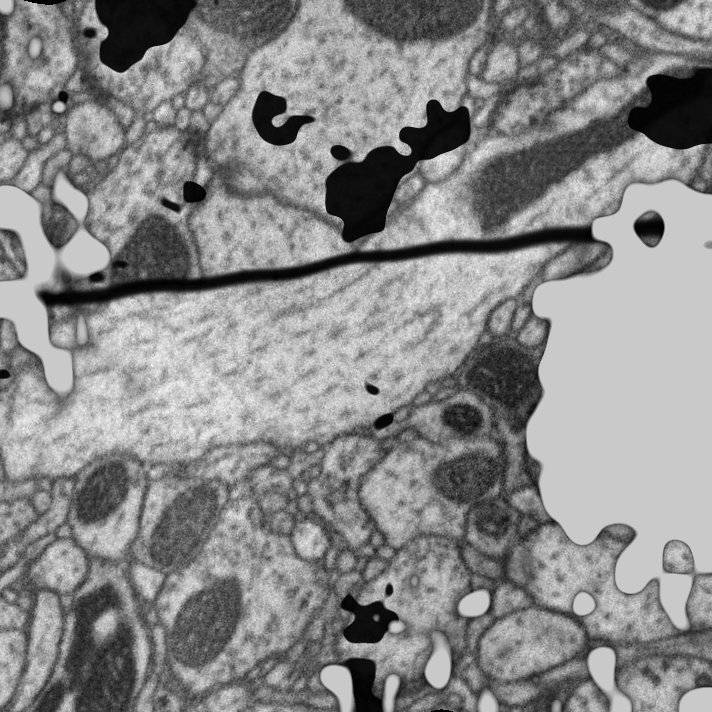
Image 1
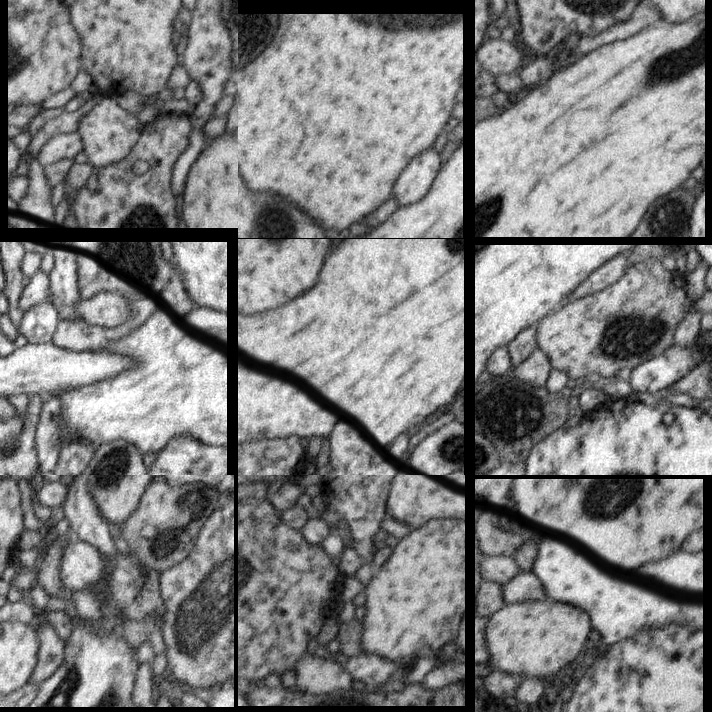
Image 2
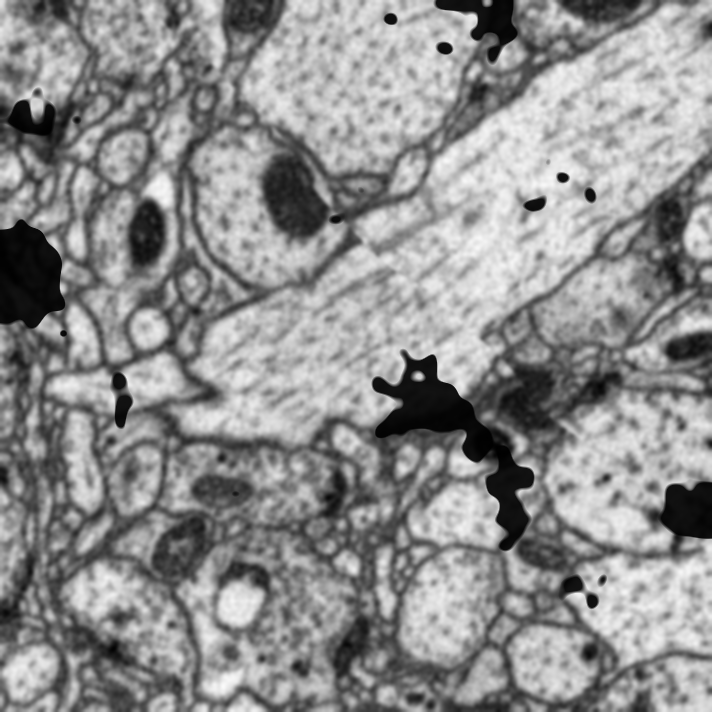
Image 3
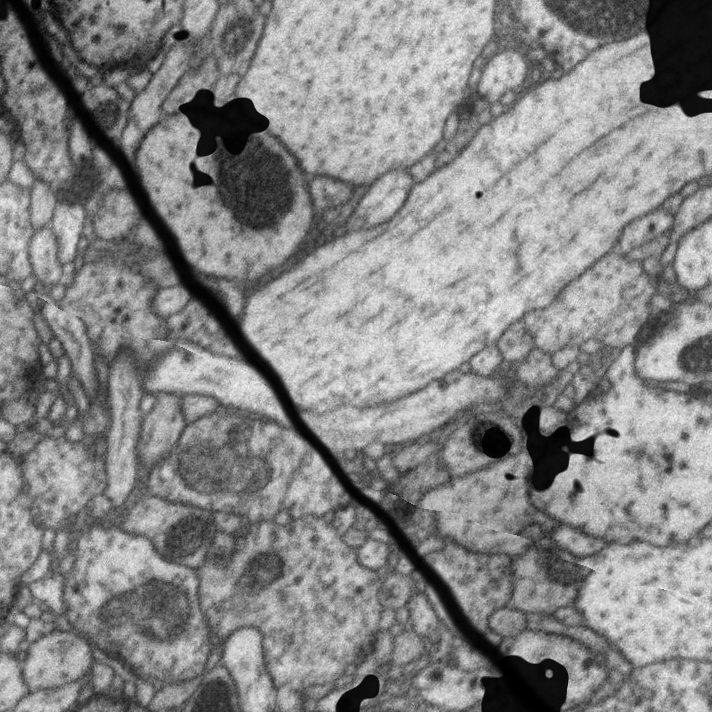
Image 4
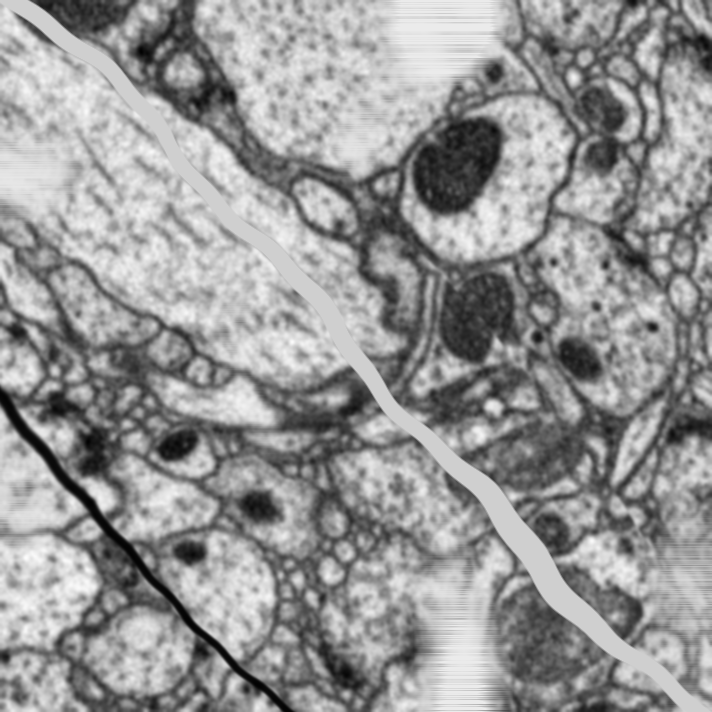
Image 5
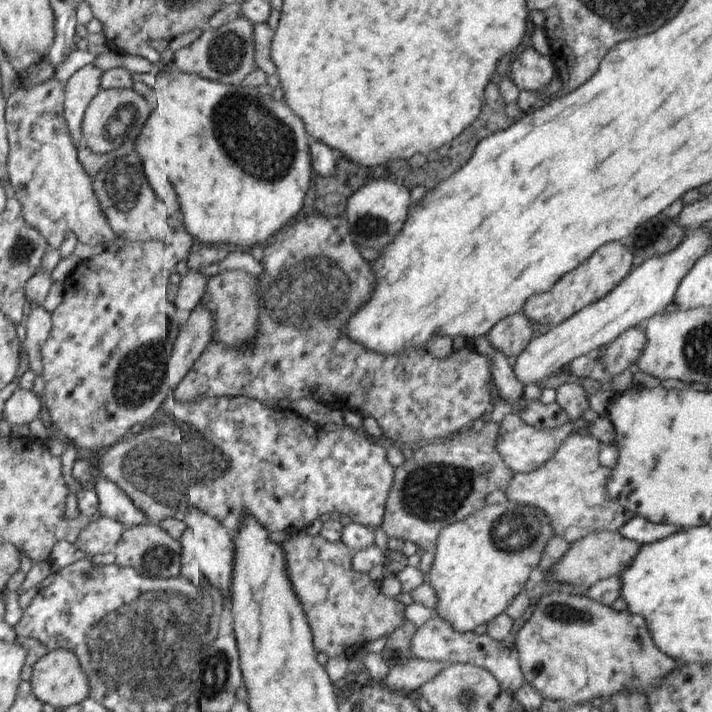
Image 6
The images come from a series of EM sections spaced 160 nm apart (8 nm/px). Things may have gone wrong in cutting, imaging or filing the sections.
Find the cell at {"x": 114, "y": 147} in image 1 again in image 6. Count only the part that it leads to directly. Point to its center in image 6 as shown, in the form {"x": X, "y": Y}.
{"x": 135, "y": 214}

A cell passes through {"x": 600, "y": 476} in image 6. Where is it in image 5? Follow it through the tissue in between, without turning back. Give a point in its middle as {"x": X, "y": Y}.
{"x": 156, "y": 507}

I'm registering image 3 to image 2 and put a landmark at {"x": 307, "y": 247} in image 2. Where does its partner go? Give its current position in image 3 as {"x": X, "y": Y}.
{"x": 334, "y": 238}

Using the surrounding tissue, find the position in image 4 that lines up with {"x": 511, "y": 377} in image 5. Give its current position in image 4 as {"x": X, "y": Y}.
{"x": 225, "y": 379}

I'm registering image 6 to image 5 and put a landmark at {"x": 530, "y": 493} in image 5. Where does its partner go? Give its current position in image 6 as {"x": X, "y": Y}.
{"x": 183, "y": 519}

